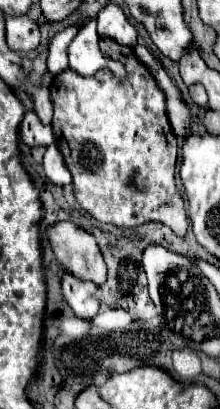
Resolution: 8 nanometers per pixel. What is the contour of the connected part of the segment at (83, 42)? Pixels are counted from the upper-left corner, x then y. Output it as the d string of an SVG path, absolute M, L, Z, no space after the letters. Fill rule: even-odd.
M94 18L86 20L68 48L70 70L74 70L76 74L82 74L82 76L92 76L94 72L98 72L100 68L104 68L108 64L108 60L100 54L98 40L100 40L100 36L96 32L96 20Z

